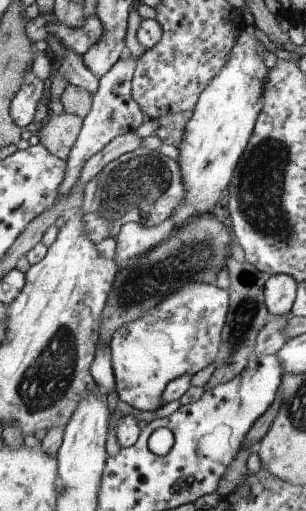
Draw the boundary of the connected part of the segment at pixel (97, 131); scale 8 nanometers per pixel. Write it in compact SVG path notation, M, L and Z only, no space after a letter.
M126 53L105 76L99 79L99 87L94 94L91 112L87 118L84 118L84 125L79 138L67 160L67 176L63 180L63 184L61 184L61 188L59 188L58 198L64 198L65 194L69 194L73 190L76 182L81 178L81 173L88 160L91 160L95 154L103 150L112 140L137 130L147 120L147 115L132 95L132 80L137 63L138 60L135 57Z

